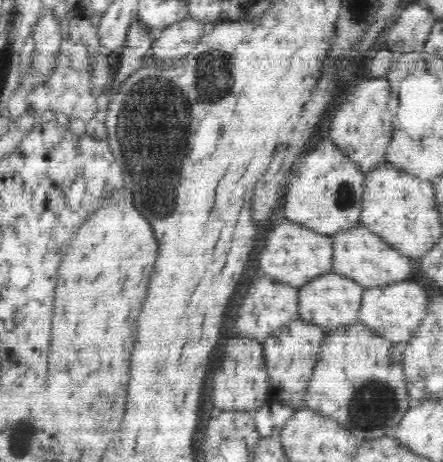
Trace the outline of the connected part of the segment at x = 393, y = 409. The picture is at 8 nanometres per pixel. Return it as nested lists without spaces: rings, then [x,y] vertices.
[[[361,322],[327,333],[321,345],[320,360],[299,406],[334,420],[360,444],[392,437],[395,426],[399,426],[411,407],[401,365],[405,345],[373,334]]]

